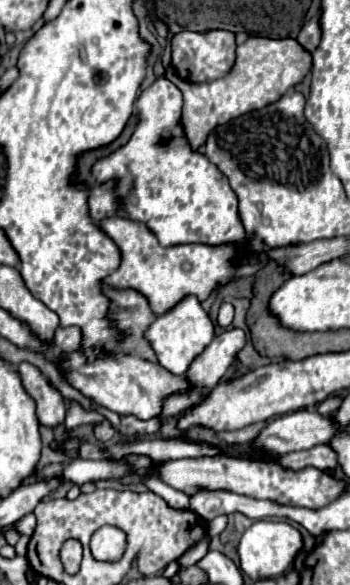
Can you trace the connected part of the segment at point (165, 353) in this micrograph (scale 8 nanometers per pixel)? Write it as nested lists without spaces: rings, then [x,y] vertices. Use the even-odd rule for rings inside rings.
[[[196,297],[182,299],[174,309],[170,309],[166,315],[160,315],[146,331],[148,341],[152,343],[152,349],[156,351],[158,363],[168,369],[174,375],[186,375],[190,369],[190,363],[208,347],[208,343],[214,339],[214,323],[210,321],[208,313],[202,309],[200,301]]]

